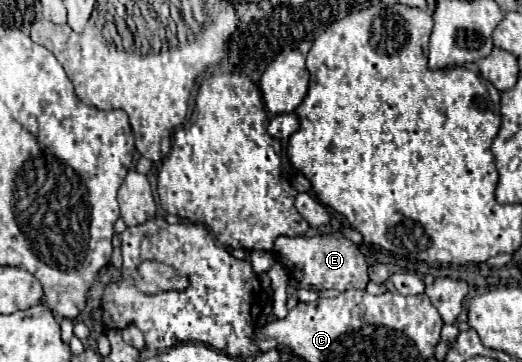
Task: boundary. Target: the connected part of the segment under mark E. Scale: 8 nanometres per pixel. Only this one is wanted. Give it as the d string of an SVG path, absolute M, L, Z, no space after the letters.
M340 232L332 236L316 236L316 238L288 238L280 236L274 244L274 256L292 272L292 276L302 284L316 292L320 290L338 290L344 292L348 288L366 288L368 284L368 264L366 256L358 250L358 246L344 238Z

